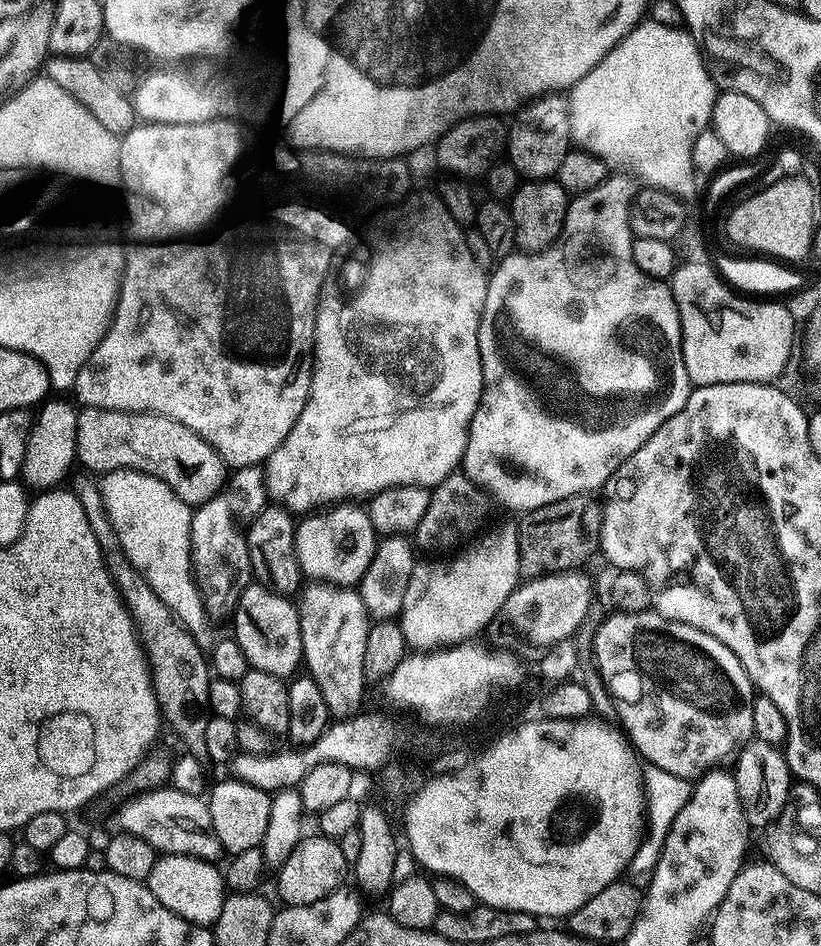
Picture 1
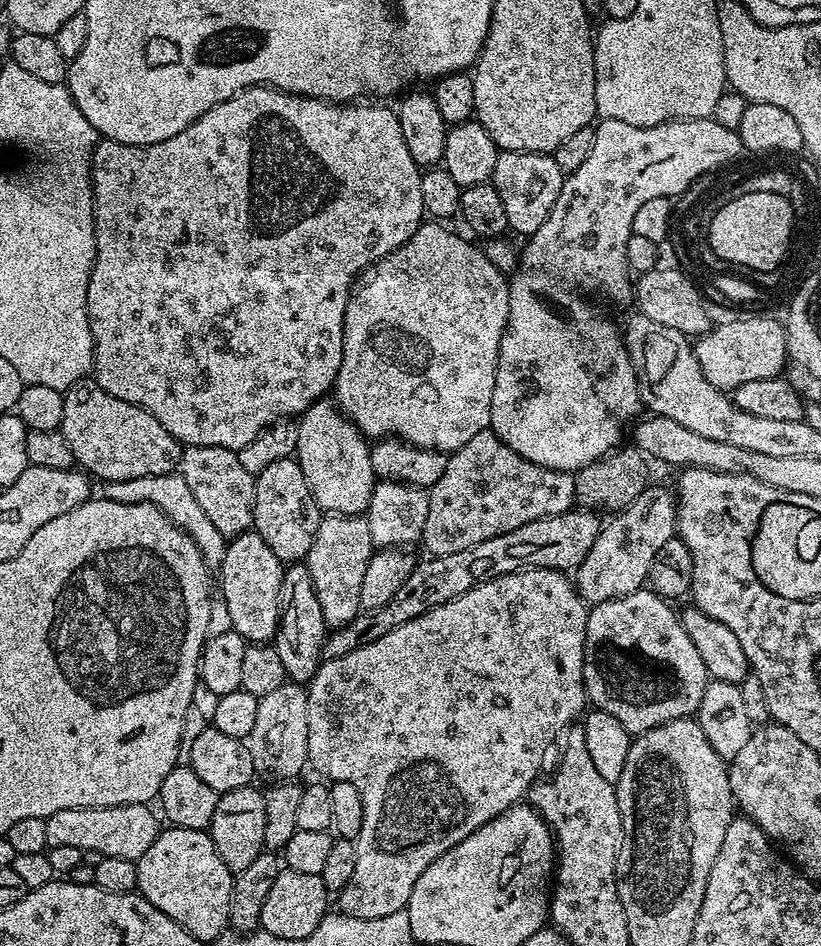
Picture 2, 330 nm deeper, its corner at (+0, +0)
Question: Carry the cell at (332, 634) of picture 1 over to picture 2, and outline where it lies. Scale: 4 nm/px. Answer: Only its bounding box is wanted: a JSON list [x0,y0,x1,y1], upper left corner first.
[306,514,373,629]

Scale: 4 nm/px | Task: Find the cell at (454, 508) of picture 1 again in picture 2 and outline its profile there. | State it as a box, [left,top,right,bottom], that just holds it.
[422,430,577,557]

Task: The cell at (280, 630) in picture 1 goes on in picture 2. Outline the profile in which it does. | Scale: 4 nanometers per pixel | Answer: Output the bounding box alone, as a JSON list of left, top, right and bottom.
[218,530,285,644]

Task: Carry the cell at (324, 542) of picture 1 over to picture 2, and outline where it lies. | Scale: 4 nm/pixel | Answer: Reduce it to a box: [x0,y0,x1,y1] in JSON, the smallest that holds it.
[294,399,378,516]

